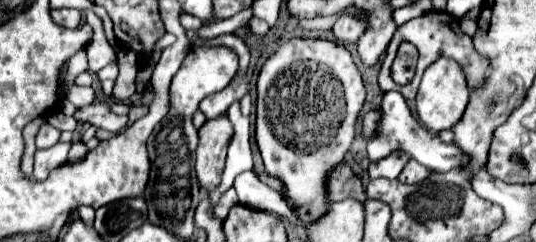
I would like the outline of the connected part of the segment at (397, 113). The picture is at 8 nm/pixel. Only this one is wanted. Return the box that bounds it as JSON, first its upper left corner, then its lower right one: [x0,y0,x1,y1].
[367,92,467,172]

